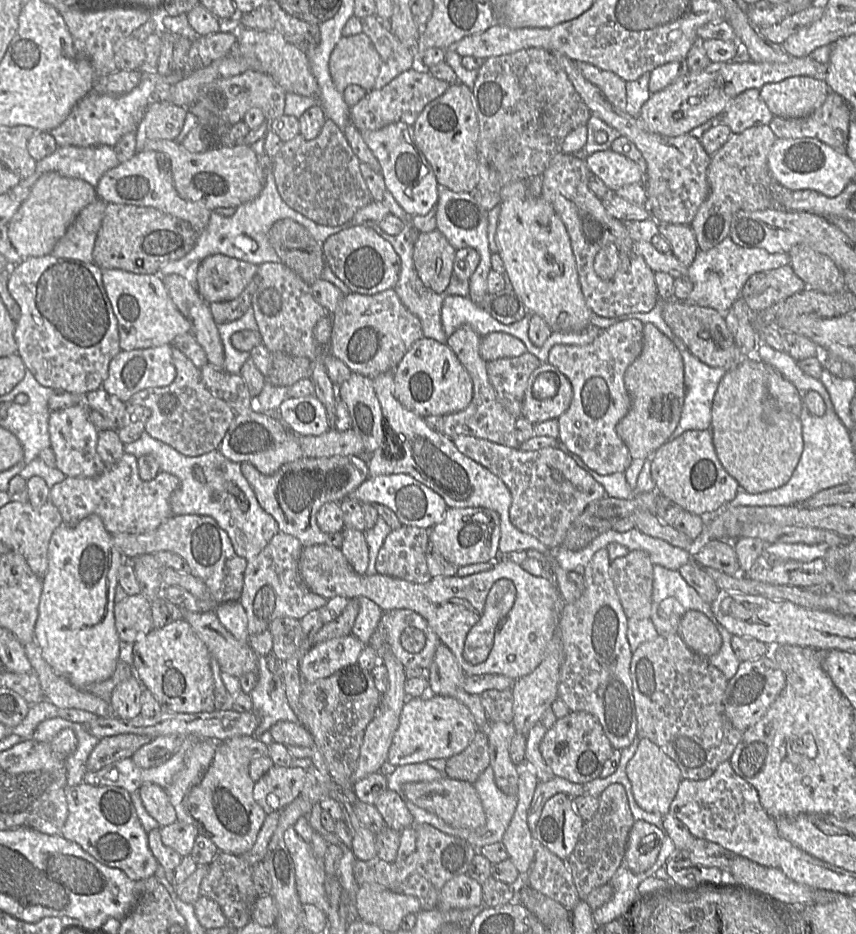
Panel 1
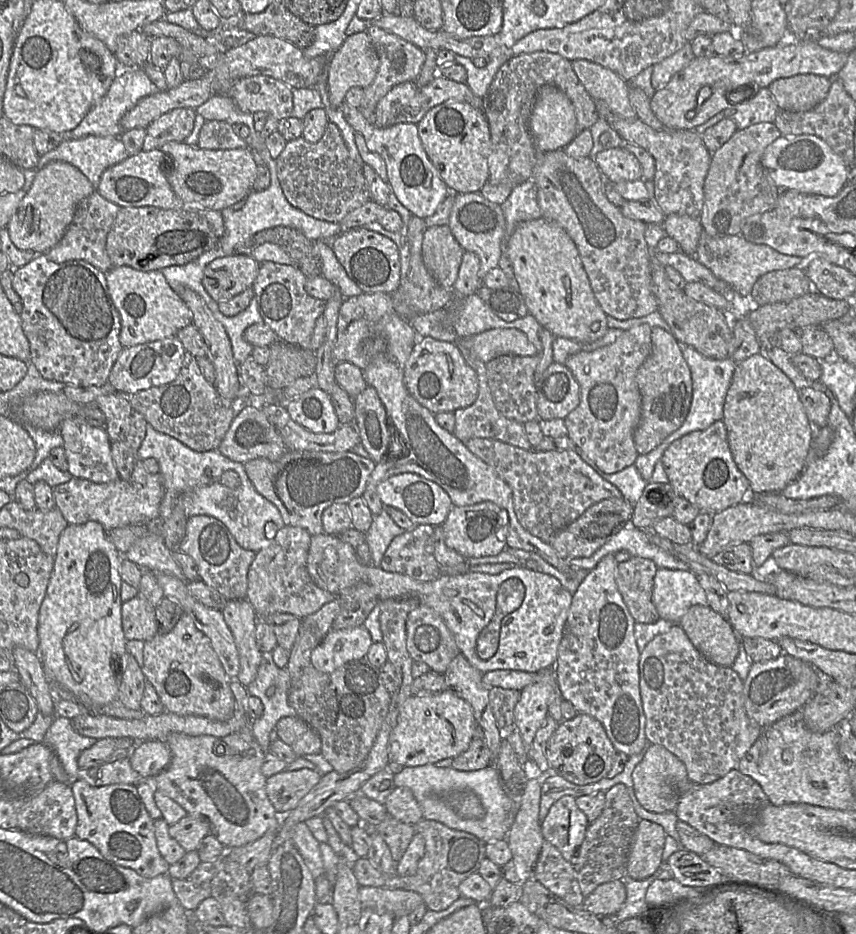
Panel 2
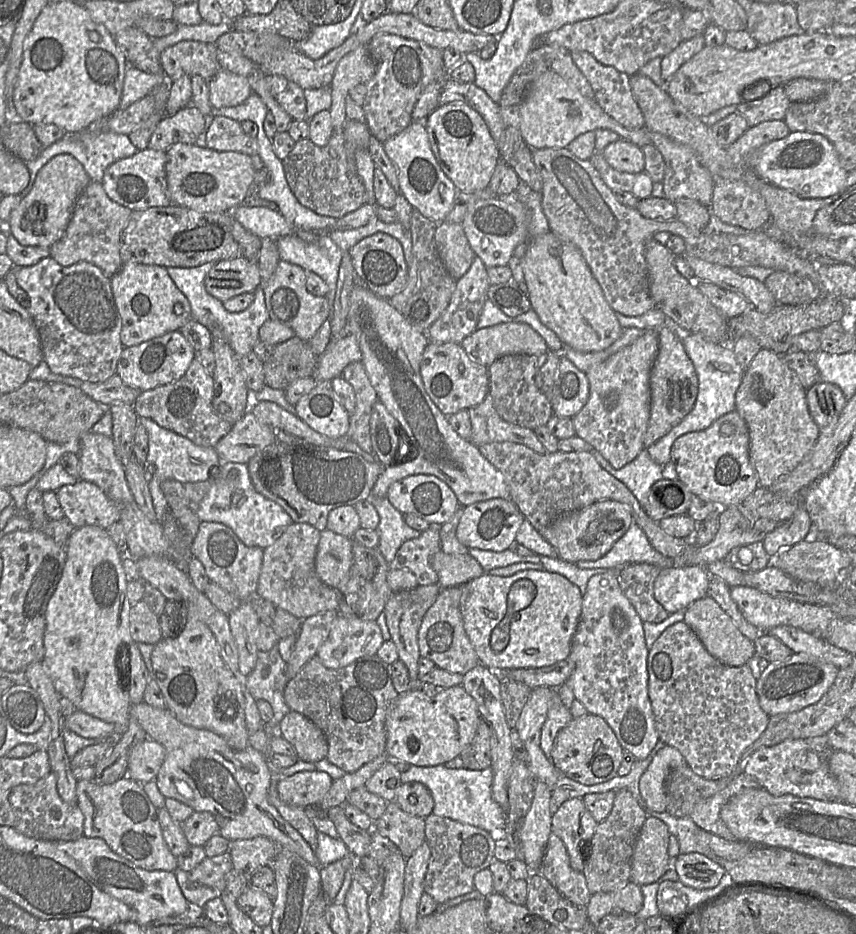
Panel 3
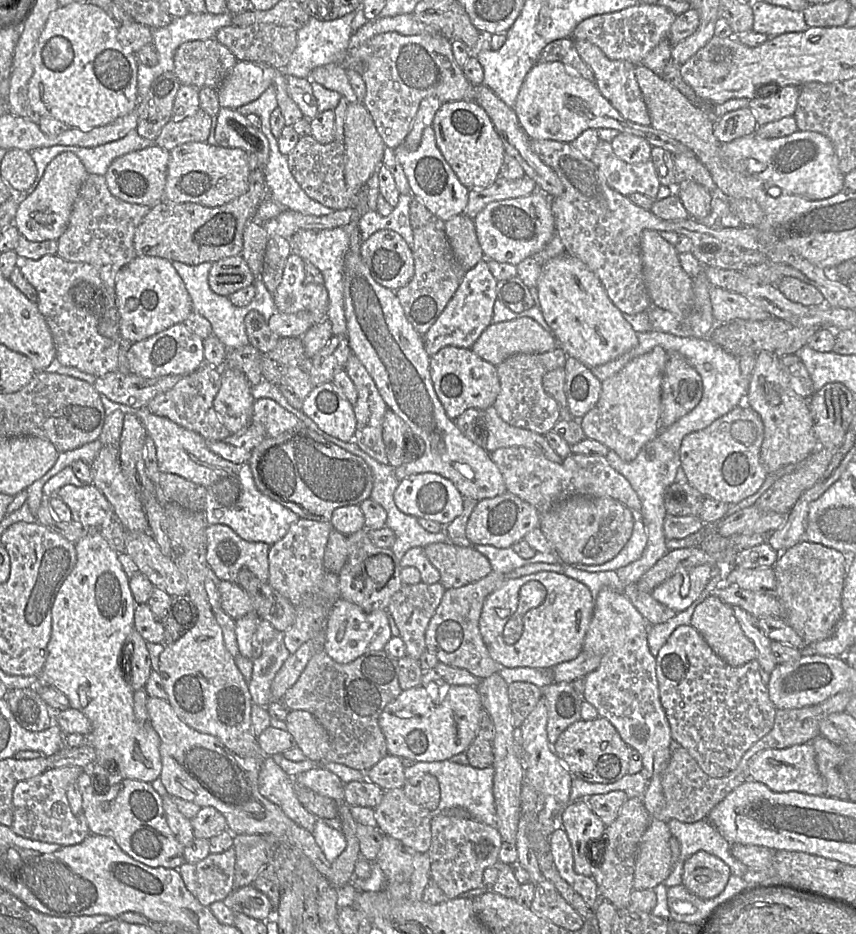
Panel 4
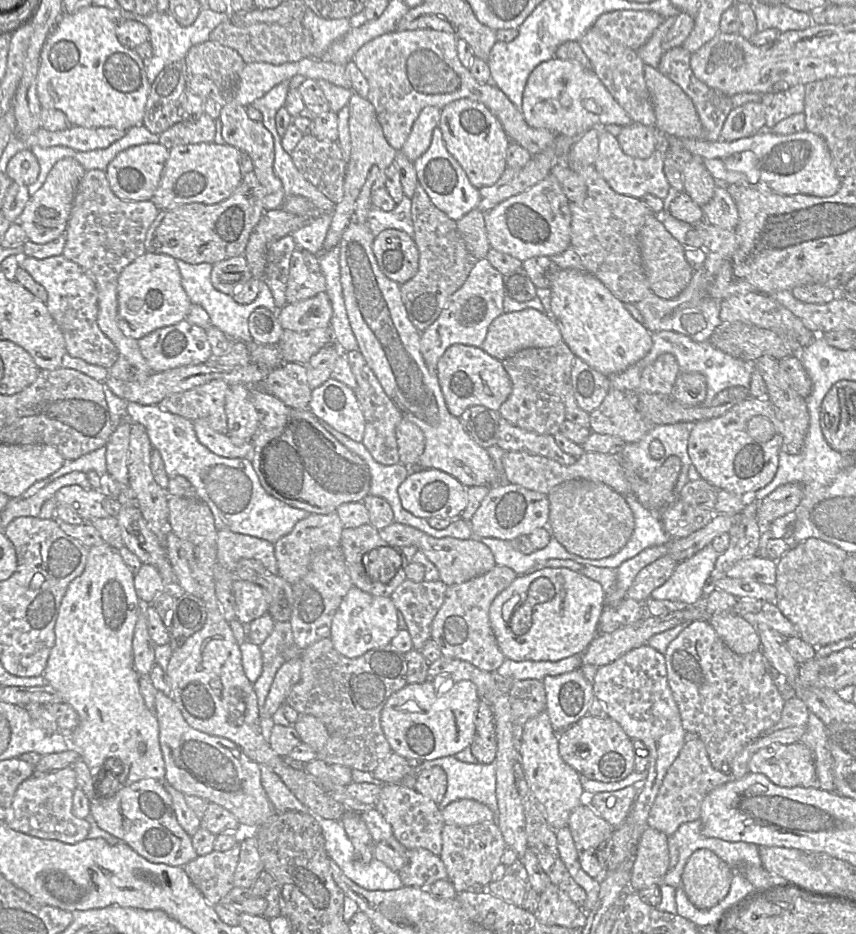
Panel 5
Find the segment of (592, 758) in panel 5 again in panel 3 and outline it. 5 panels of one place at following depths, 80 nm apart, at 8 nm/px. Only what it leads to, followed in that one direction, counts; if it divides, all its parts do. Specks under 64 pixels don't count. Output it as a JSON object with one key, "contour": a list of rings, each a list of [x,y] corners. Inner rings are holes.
{"contour":[[[587,713],[571,720],[558,732],[550,759],[565,777],[584,785],[595,785],[618,776],[623,753],[624,750],[608,723],[600,716]]]}

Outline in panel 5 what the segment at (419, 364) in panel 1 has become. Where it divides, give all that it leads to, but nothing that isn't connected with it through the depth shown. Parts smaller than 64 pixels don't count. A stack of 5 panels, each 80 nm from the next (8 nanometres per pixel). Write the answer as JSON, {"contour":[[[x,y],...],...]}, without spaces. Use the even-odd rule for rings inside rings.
{"contour":[[[451,345],[439,359],[436,375],[447,407],[457,418],[471,406],[484,406],[497,411],[512,392],[511,379],[502,361],[472,345]]]}

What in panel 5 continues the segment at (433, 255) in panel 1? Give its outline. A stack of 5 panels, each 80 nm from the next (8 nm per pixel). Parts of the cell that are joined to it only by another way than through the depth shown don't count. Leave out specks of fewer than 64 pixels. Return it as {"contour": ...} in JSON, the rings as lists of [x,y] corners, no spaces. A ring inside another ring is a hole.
{"contour":[[[474,209],[456,223],[469,253],[477,260],[486,259],[491,247],[487,237],[484,213]]]}

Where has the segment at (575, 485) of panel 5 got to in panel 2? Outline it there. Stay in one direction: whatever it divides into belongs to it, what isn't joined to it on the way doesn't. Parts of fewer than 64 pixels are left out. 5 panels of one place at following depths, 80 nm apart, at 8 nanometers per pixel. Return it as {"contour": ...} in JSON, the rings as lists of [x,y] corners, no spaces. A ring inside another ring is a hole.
{"contour":[[[622,498],[603,499],[588,507],[577,519],[559,531],[549,542],[560,558],[590,557],[629,521],[634,505]]]}

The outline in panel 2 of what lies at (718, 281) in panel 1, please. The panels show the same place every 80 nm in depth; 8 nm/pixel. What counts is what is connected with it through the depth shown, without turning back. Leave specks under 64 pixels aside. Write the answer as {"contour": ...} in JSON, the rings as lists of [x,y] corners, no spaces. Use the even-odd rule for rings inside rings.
{"contour":[[[702,233],[694,256],[701,264],[706,266],[719,279],[726,282],[735,295],[729,295],[733,308],[746,307],[744,304],[750,291],[759,277],[762,275],[795,267],[802,267],[802,258],[785,255],[777,252],[767,245],[753,244],[746,241],[741,235],[709,236]]]}

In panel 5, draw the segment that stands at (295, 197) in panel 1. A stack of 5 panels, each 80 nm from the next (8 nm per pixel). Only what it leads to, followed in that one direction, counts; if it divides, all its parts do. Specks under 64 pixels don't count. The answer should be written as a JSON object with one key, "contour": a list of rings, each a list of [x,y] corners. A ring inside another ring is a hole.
{"contour":[[[303,135],[290,156],[298,171],[335,206],[341,202],[345,161],[338,142]]]}

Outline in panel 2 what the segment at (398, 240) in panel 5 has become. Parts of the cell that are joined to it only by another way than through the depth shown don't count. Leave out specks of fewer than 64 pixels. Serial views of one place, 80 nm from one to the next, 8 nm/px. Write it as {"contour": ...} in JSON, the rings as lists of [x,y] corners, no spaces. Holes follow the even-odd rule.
{"contour":[[[352,228],[335,236],[330,246],[348,277],[364,293],[393,294],[400,285],[401,263],[397,245],[388,237],[366,228]]]}

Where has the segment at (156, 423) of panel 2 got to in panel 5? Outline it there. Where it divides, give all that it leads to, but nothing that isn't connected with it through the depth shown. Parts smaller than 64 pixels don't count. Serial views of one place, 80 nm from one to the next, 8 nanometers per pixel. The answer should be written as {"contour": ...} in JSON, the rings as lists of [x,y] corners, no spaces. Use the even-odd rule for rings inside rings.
{"contour":[[[212,380],[190,390],[169,395],[158,406],[191,421],[205,419],[213,430],[227,434],[225,399],[229,387],[223,380]]]}

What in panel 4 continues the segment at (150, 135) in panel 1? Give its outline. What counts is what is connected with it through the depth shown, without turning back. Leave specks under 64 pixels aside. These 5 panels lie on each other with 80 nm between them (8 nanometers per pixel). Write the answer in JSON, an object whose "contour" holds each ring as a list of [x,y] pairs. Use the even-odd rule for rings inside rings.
{"contour":[[[198,108],[184,118],[171,118],[155,138],[154,144],[170,152],[174,147],[187,142],[207,142],[210,128],[211,116]]]}

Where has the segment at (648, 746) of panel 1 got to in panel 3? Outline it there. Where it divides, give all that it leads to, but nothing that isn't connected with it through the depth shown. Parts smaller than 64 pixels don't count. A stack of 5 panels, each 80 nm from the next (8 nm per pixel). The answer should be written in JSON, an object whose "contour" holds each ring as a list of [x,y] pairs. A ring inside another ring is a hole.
{"contour":[[[666,745],[656,752],[639,780],[639,790],[647,809],[653,812],[666,811],[667,778],[673,770],[686,764],[683,755],[674,747]]]}

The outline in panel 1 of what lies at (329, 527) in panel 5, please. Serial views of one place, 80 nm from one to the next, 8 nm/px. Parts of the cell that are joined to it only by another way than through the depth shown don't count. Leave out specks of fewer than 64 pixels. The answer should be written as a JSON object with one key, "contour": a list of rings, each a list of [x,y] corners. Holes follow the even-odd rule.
{"contour":[[[279,531],[257,556],[248,561],[239,602],[247,614],[250,636],[268,630],[271,622],[278,617],[301,620],[310,611],[327,603],[328,599],[312,592],[300,575],[299,559],[303,548],[296,537]]]}

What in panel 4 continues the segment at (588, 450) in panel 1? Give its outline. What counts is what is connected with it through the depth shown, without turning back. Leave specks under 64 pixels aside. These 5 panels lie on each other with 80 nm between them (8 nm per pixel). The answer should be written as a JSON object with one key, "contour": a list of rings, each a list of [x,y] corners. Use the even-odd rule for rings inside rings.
{"contour":[[[660,346],[631,360],[623,369],[601,382],[597,404],[579,420],[584,435],[614,451],[629,462],[658,435],[661,411],[661,382],[668,354]]]}

